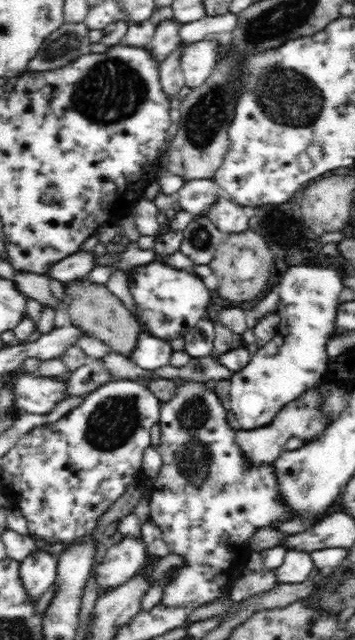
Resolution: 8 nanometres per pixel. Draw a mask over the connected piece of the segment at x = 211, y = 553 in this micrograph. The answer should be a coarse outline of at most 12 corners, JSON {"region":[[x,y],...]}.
{"region":[[207,383],[160,404],[150,519],[185,567],[161,601],[227,598],[289,521]]}

